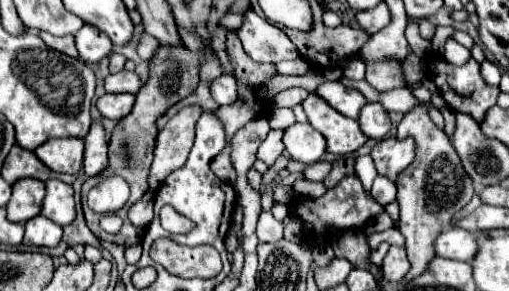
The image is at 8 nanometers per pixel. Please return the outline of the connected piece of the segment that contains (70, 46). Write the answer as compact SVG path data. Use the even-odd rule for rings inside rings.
M40 32L40 38L48 44L48 46L52 46L54 50L60 50L60 52L64 52L64 54L68 54L68 56L78 56L78 52L76 52L76 44L74 44L74 36L64 36L64 38L58 38L58 36L52 36L52 34L48 34L48 32Z

